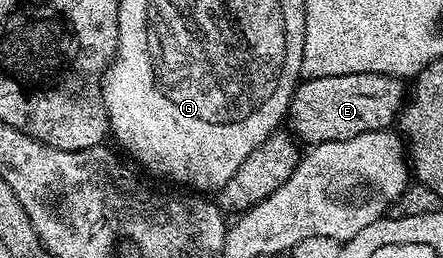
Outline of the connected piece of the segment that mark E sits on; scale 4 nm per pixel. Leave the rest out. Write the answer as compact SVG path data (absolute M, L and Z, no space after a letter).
M384 73L308 77L295 86L285 121L288 126L291 124L290 132L300 142L307 141L308 146L353 139L378 129L391 129L405 104L403 85L400 78Z

